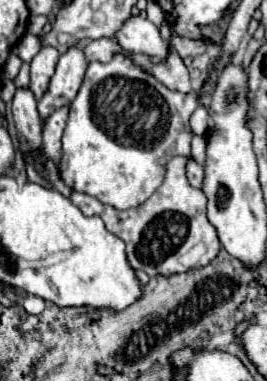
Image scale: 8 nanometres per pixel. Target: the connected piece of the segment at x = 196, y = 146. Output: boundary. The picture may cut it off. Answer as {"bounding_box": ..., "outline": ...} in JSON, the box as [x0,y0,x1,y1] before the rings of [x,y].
{"bounding_box":[192,136,206,164],"outline":[[[194,136],[192,138],[192,158],[198,164],[204,164],[204,144],[206,144],[204,136]]]}

